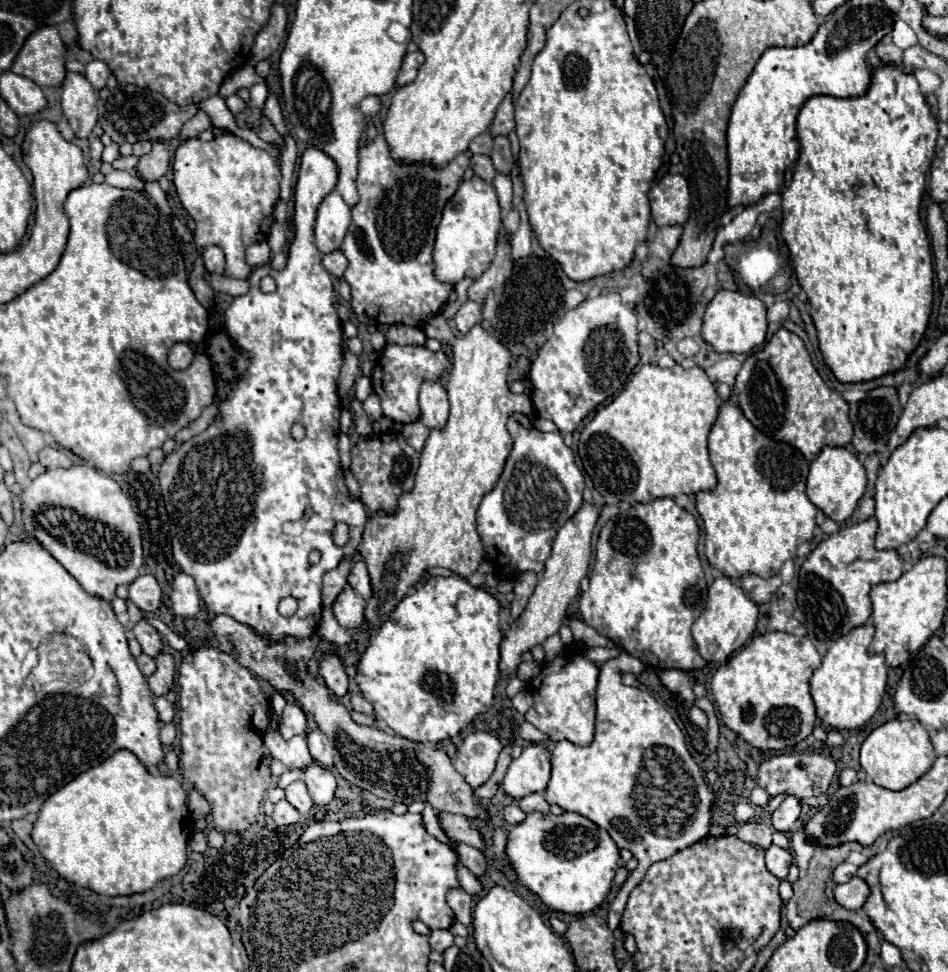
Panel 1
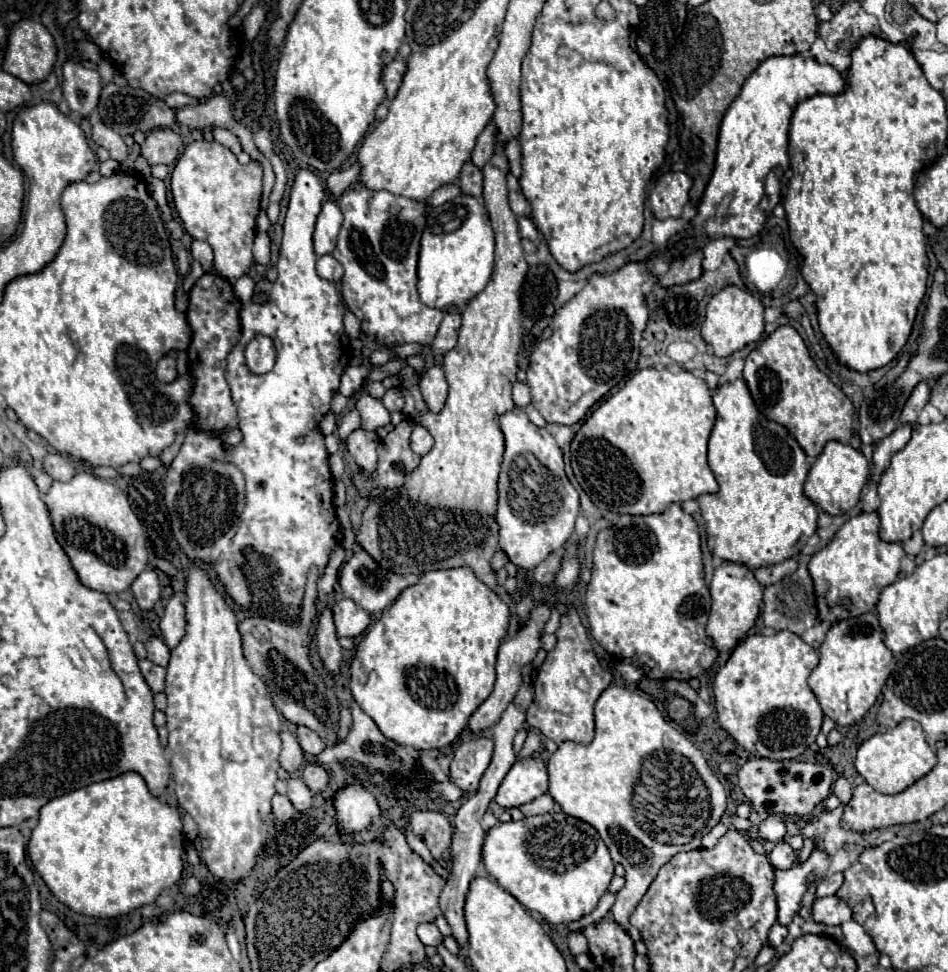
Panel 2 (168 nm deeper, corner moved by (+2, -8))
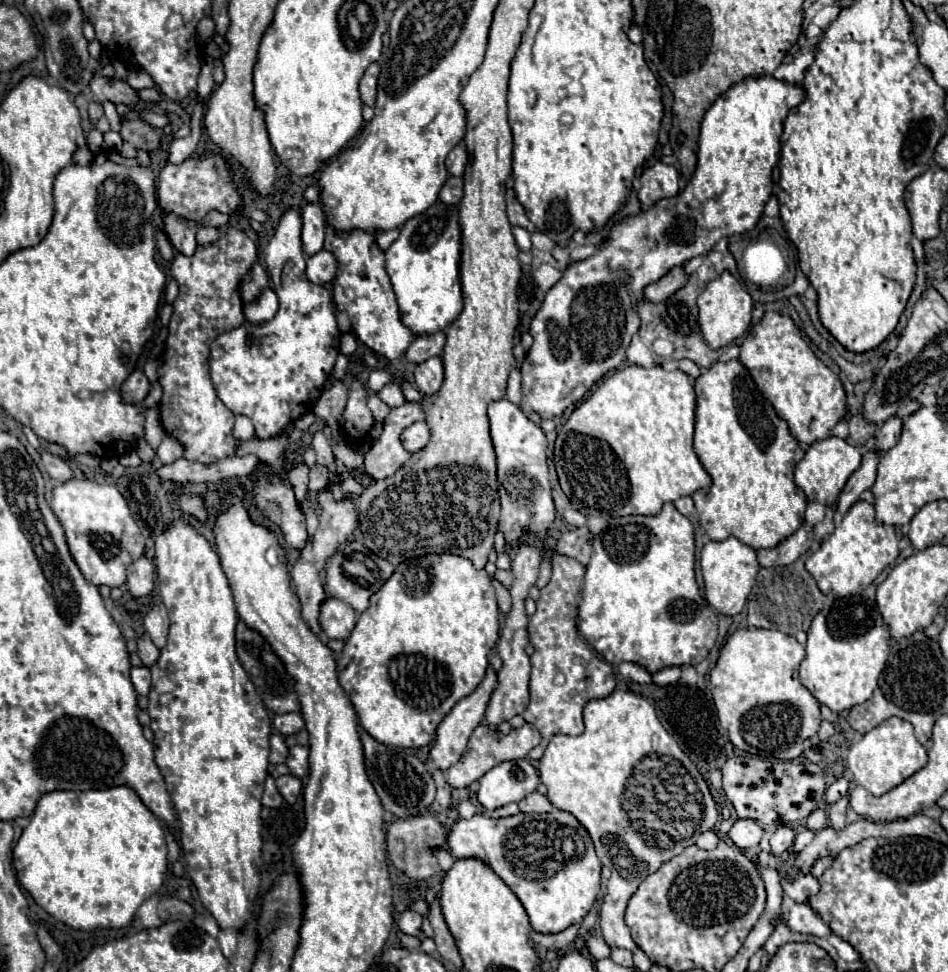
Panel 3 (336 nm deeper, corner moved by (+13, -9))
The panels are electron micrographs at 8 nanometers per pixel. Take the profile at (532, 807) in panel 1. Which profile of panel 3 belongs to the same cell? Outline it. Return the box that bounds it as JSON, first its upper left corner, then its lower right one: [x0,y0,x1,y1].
[518,791,552,813]

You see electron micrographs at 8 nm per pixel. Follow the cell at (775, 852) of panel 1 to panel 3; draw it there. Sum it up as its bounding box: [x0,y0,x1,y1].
[770,827,794,857]

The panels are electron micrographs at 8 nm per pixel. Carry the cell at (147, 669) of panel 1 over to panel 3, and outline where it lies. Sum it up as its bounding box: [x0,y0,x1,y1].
[132,667,150,695]

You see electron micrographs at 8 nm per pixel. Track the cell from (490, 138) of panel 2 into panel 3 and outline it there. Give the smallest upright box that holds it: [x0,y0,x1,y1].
[446,143,468,177]

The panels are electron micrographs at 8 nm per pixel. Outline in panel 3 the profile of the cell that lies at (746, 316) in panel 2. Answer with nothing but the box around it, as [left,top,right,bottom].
[698,271,752,349]

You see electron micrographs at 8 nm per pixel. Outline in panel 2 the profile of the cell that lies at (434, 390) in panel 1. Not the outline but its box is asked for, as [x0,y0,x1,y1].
[421,366,447,412]

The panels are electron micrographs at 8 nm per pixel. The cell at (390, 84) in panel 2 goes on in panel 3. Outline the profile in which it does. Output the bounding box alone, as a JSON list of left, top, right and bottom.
[360,63,380,107]

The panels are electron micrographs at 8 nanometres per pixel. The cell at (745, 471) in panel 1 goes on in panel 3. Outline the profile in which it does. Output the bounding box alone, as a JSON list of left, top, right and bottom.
[692,361,806,549]

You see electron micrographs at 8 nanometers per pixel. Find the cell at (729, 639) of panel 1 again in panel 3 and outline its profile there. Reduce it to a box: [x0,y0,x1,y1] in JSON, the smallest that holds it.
[700,537,758,617]

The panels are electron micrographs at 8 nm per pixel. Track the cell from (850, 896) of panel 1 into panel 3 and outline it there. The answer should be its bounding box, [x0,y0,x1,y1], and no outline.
[788,903,832,937]

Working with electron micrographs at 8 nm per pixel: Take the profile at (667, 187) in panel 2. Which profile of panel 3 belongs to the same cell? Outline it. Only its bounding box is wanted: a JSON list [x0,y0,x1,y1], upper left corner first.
[638,163,678,209]

